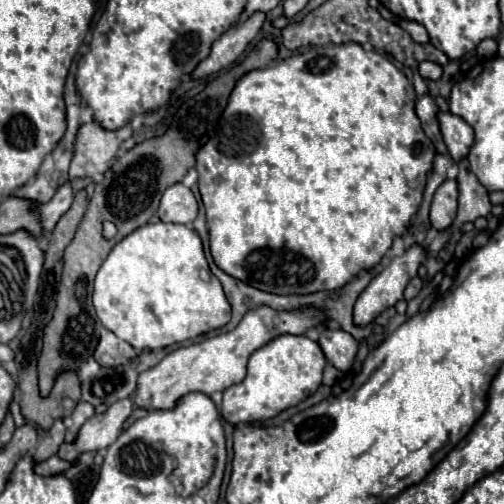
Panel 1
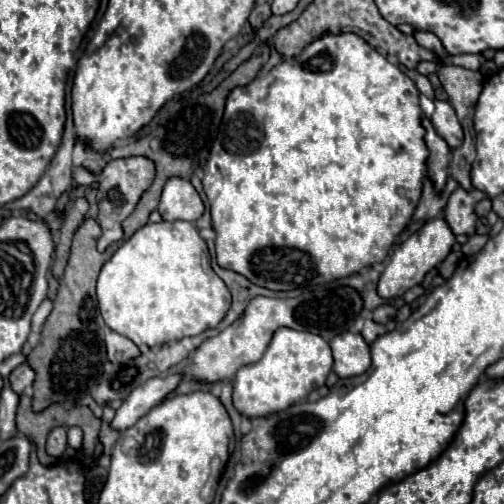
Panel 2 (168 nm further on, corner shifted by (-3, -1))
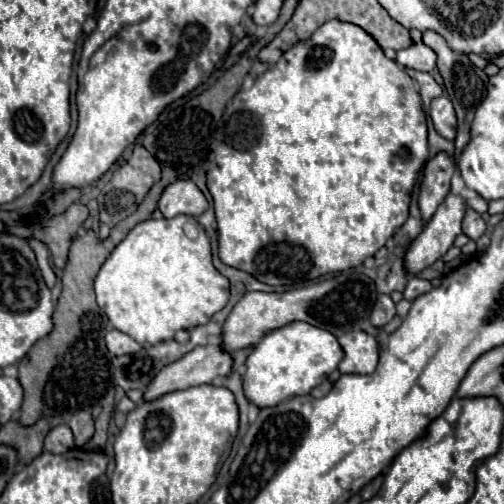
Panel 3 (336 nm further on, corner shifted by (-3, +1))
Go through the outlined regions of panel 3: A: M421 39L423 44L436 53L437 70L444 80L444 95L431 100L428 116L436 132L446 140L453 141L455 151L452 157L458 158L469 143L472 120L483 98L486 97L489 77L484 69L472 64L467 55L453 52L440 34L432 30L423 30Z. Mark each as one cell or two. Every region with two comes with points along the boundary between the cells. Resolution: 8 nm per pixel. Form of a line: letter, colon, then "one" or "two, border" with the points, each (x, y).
A: two, border (444, 94), (451, 102), (456, 116), (456, 134), (453, 141)

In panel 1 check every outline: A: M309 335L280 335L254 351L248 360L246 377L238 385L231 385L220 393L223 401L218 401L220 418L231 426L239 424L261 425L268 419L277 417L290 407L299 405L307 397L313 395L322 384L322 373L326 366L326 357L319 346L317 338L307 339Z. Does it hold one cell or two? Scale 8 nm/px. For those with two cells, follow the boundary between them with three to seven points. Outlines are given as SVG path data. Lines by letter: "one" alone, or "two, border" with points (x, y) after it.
A: one

